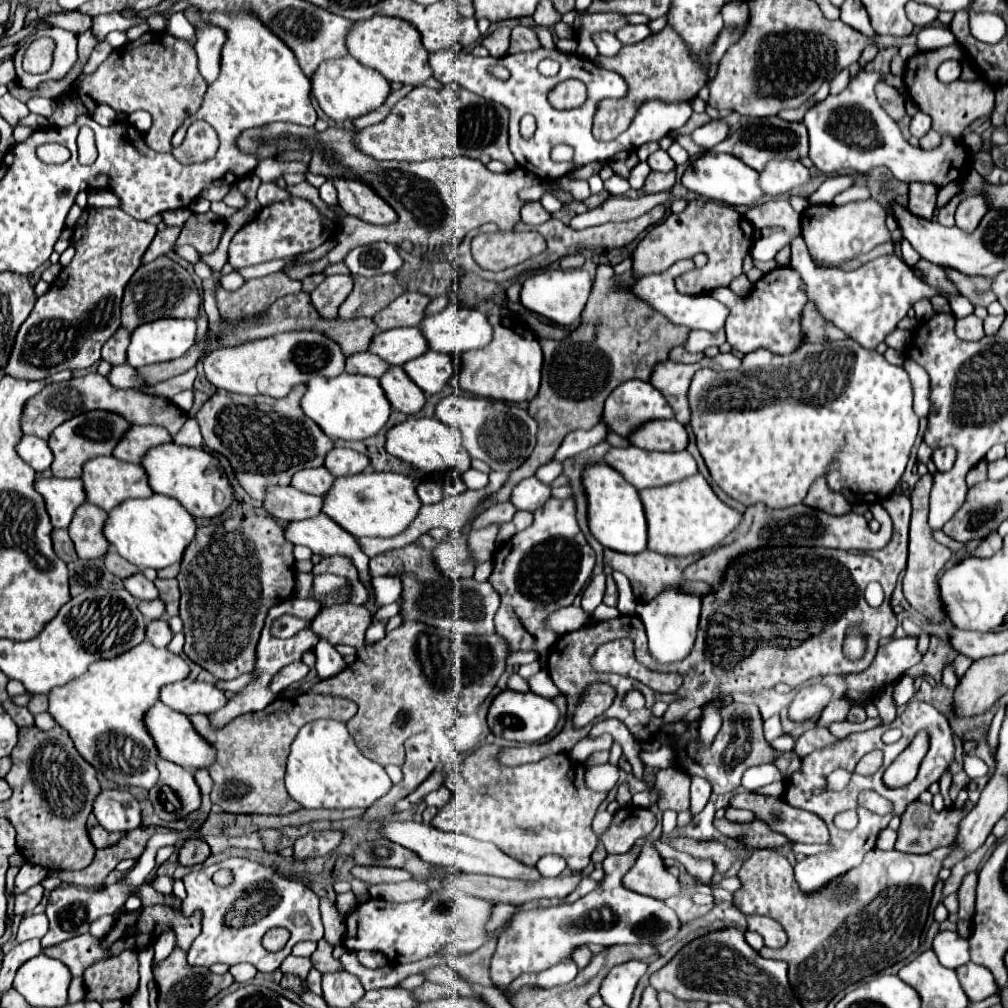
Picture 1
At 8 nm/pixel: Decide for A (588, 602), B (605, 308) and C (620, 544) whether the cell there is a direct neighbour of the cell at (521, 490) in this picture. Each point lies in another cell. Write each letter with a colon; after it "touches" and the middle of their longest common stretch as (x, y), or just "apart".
A: apart
B: touches (517, 484)
C: apart

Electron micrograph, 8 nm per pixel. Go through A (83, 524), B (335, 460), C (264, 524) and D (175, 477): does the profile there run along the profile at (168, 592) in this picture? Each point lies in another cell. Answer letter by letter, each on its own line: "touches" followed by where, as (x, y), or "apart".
A: apart
B: apart
C: touches (179, 601)
D: apart

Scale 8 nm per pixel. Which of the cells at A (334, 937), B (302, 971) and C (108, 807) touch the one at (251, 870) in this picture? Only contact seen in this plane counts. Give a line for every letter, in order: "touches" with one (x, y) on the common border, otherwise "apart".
A: touches (321, 918)
B: touches (283, 960)
C: apart

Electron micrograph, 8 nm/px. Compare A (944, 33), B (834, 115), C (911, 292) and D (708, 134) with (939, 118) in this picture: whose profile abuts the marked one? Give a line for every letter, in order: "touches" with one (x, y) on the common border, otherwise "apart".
A: touches (938, 47)
B: touches (952, 136)
C: apart
D: apart

